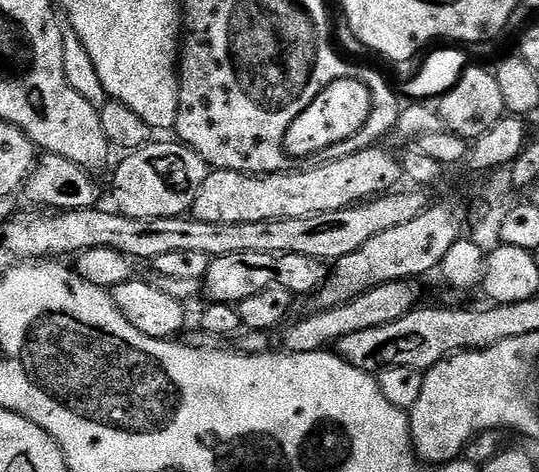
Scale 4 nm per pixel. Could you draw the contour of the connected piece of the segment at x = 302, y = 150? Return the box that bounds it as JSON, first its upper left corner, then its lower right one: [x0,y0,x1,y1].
[285,79,372,159]

